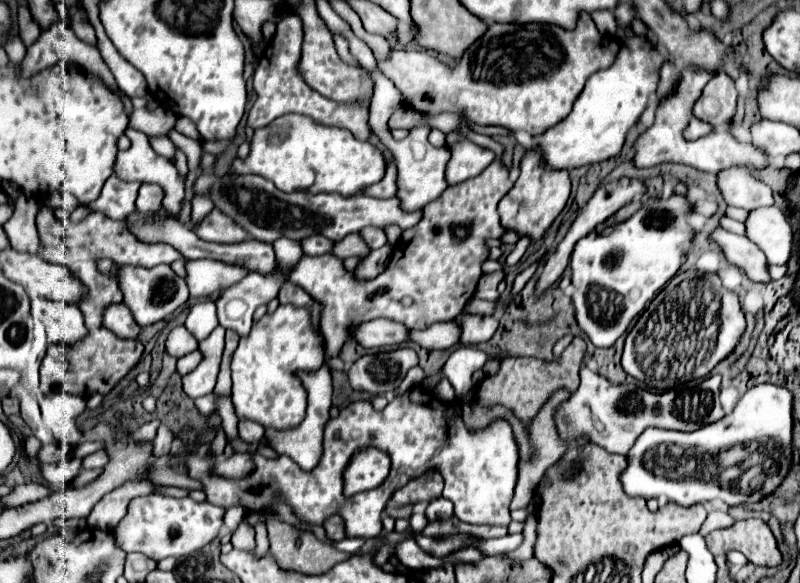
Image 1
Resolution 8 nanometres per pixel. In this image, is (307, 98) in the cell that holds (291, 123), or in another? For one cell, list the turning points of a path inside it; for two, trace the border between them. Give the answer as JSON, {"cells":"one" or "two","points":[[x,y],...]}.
{"cells":"two","points":[[254,129],[267,126],[280,116],[296,113],[309,116],[318,124],[327,127],[345,128],[358,140],[370,141]]}

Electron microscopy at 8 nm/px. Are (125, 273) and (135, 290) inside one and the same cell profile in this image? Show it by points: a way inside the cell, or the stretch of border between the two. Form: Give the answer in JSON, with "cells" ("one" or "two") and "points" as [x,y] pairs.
{"cells":"one","points":[[131,282]]}

